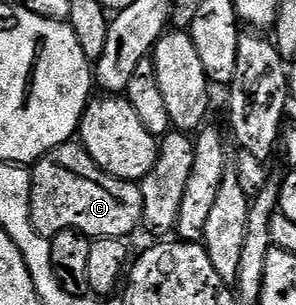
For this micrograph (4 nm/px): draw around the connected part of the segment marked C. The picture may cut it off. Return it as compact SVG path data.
M79 142L60 144L50 150L31 165L32 189L30 190L30 218L34 222L34 230L46 237L57 236L62 230L73 228L89 238L114 236L128 238L128 235L137 227L141 227L144 215L142 214L142 194L139 183L131 180L120 180L103 172L90 158L84 145Z

